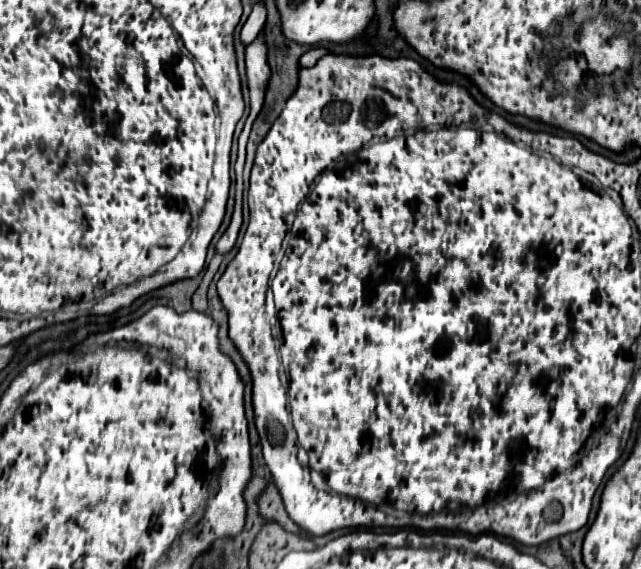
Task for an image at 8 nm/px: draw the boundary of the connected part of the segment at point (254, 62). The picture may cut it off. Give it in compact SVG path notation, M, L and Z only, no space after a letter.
M262 34L246 48L246 78L248 78L248 90L250 90L250 116L248 116L246 126L244 126L240 140L238 140L238 160L244 160L248 132L262 108L266 84L270 78L270 68L266 62L266 44L264 44Z

